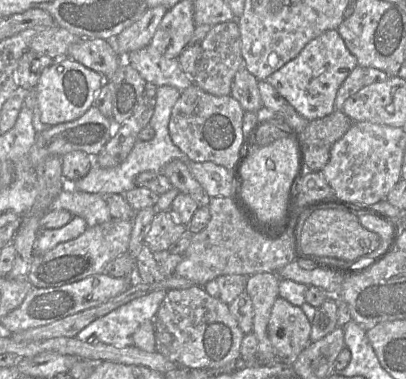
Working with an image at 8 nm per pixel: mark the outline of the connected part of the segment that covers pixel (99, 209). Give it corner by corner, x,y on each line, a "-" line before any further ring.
64,191
50,204
50,210
67,210
83,218
88,227
112,220
105,196
81,191

